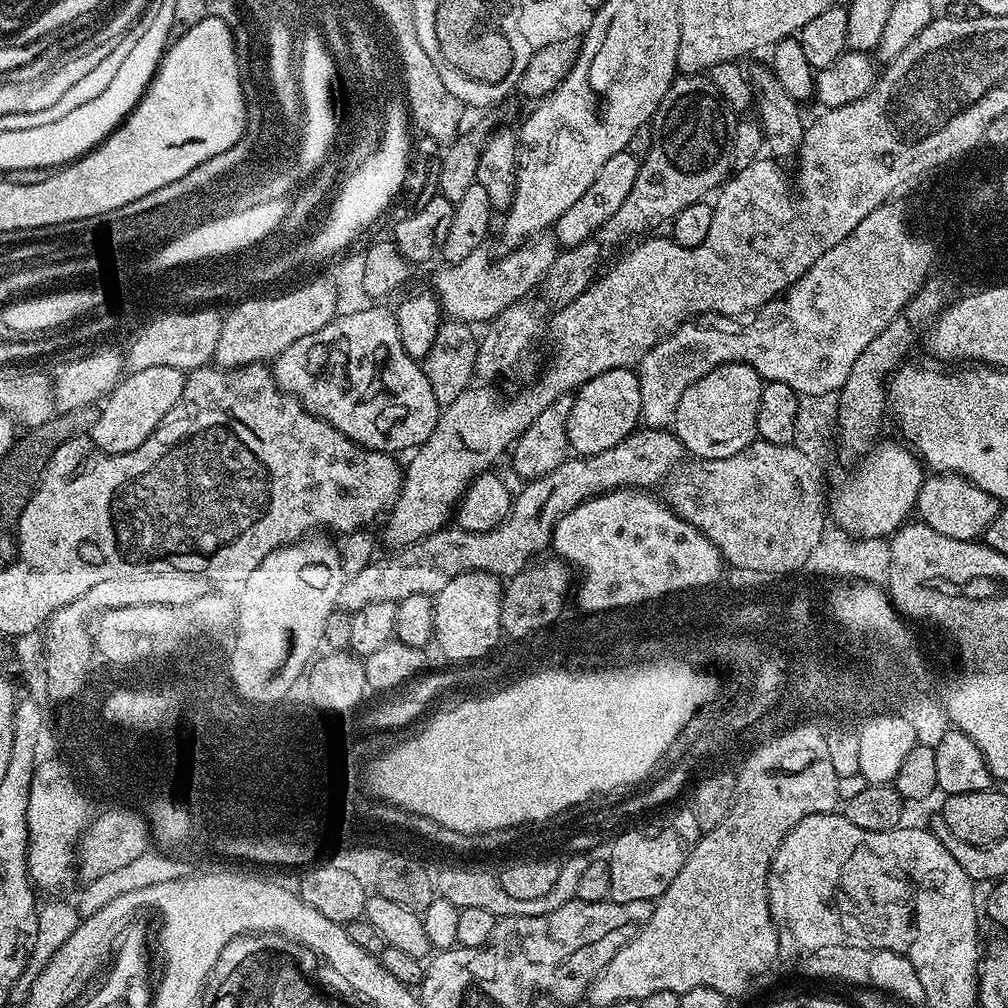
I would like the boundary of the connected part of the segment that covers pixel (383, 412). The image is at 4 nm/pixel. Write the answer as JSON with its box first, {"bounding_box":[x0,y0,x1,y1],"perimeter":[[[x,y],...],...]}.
{"bounding_box":[271,306,442,454],"perimeter":[[[384,306],[360,308],[357,312],[337,315],[322,330],[298,338],[294,346],[286,346],[271,365],[276,385],[290,396],[295,396],[300,405],[319,420],[332,424],[334,430],[346,434],[354,443],[370,450],[389,454],[407,453],[426,442],[438,422],[442,407],[434,398],[430,382],[426,380],[421,365],[402,350],[398,338],[398,322]]]}

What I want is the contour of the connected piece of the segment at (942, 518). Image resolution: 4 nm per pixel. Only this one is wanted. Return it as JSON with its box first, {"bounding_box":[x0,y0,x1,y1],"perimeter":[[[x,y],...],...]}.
{"bounding_box":[915,474,1001,542],"perimeter":[[[932,474],[920,487],[915,511],[918,516],[920,512],[919,519],[934,530],[938,530],[938,534],[946,534],[946,538],[954,538],[961,542],[972,542],[987,533],[990,522],[994,522],[1001,507],[1001,501],[986,494],[986,490],[974,486],[974,482],[970,482],[962,475]]]}

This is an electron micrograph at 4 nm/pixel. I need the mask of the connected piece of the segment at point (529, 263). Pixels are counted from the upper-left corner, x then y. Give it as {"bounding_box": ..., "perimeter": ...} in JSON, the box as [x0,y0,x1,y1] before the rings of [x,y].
{"bounding_box":[434,234,562,326],"perimeter":[[[537,234],[517,243],[513,252],[492,260],[492,256],[481,246],[473,247],[472,253],[457,264],[441,267],[436,276],[434,291],[445,317],[463,320],[471,326],[478,326],[483,320],[495,321],[500,313],[512,304],[519,304],[527,292],[543,283],[545,274],[554,266],[562,248],[555,235]]]}

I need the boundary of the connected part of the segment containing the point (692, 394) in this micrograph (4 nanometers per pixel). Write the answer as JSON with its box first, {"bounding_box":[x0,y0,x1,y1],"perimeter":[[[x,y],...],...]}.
{"bounding_box":[674,364,765,461],"perimeter":[[[723,364],[694,382],[678,402],[674,431],[685,449],[701,461],[730,458],[757,439],[758,398],[765,381],[745,364]]]}

